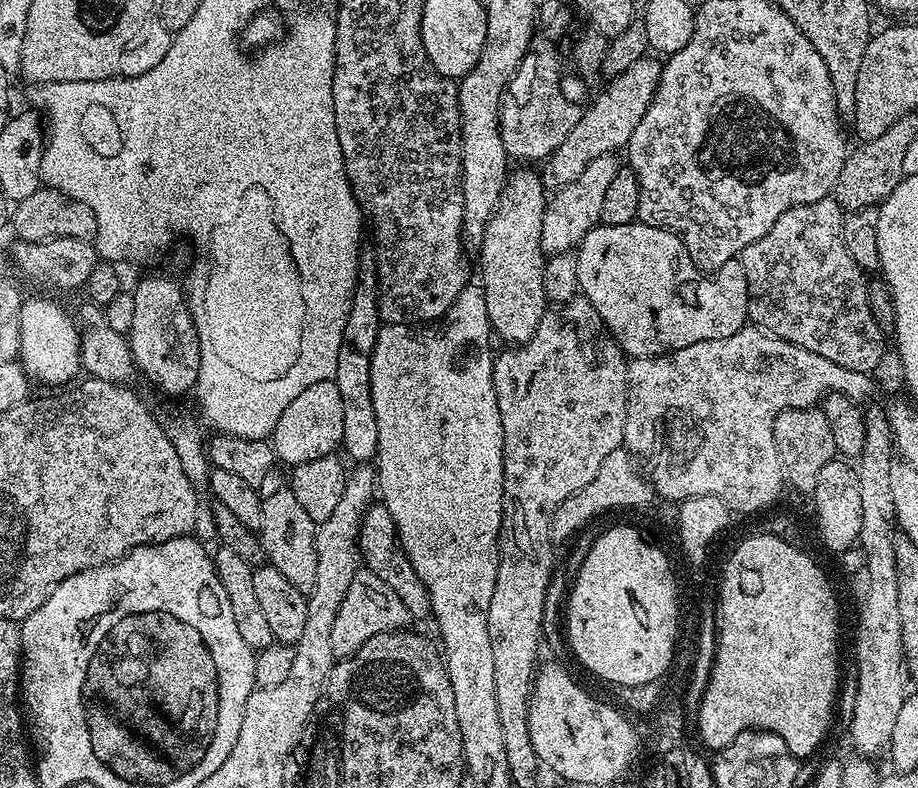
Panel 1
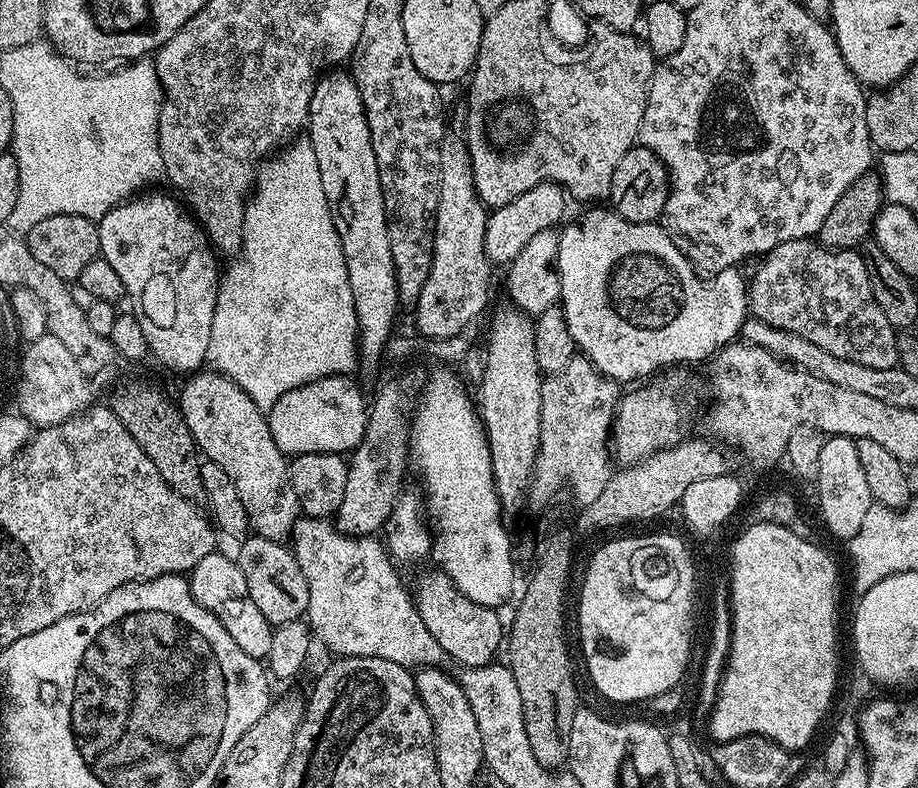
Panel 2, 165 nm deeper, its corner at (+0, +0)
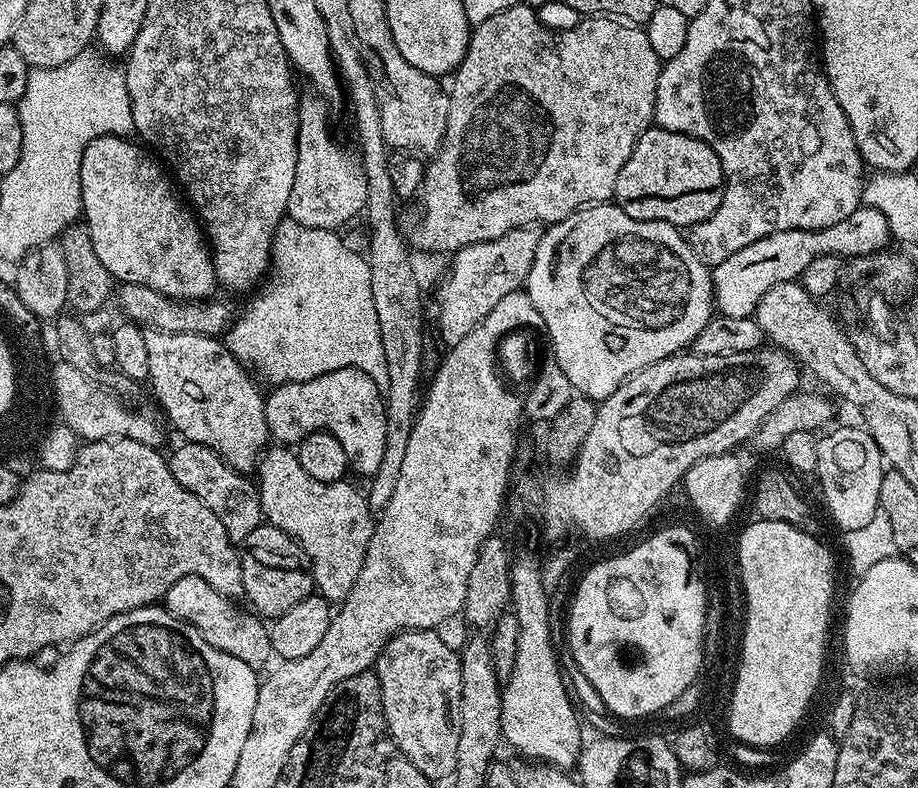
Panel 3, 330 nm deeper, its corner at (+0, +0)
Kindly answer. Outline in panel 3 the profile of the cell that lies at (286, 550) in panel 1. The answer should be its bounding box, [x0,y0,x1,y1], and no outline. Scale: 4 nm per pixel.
[145,330,270,474]

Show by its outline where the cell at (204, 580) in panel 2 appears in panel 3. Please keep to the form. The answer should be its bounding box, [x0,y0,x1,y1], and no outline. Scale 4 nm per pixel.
[162,576,274,670]

